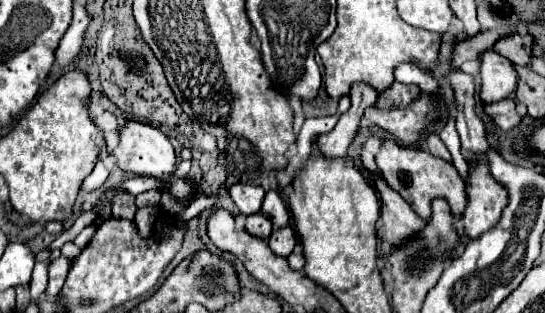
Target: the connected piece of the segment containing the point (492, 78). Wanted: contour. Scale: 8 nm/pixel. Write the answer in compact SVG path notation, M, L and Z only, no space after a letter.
M487 50L481 56L481 100L485 104L509 98L517 90L517 70L499 52Z

